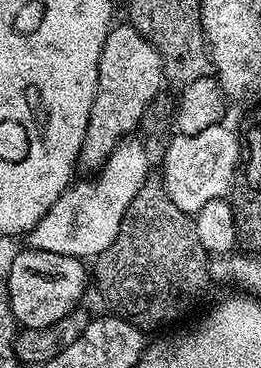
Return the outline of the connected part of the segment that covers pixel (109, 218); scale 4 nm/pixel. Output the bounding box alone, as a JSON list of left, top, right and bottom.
[29,137,148,259]

